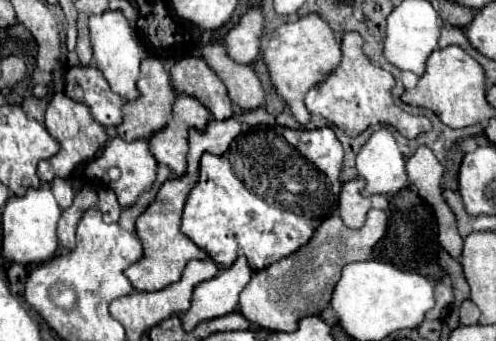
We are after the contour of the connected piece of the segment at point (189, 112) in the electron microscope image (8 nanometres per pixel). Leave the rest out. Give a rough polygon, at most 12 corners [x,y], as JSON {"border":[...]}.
{"border":[[180,94],[166,128],[150,138],[150,152],[184,176],[188,130],[204,132],[212,114]]}

